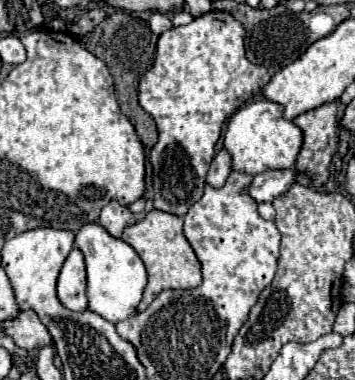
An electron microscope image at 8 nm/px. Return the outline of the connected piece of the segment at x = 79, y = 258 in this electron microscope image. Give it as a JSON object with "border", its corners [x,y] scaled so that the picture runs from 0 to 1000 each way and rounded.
{"border":[[[203,653],[192,668],[169,726],[163,726],[163,789],[180,811],[208,821],[237,821],[248,811],[242,789],[242,711],[237,674],[220,653]]]}

